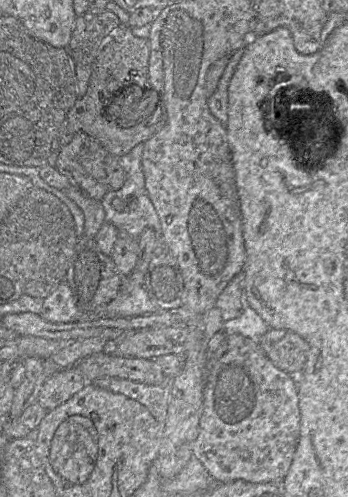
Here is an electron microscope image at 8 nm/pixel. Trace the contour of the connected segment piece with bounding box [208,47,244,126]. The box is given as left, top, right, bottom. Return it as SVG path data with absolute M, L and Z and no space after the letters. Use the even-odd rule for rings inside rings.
M244 47L235 51L230 57L229 62L218 82L217 88L208 97L208 108L211 114L224 126L228 122L228 87L231 78L241 60Z

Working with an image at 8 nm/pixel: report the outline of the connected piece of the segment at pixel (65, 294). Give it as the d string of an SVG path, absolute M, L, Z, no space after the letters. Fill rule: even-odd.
M63 281L45 299L43 299L40 317L52 323L72 323L80 320L69 285Z

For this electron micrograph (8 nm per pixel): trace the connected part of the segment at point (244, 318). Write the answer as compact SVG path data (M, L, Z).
M242 294L242 314L240 317L237 317L235 319L229 320L227 322L224 322L224 331L225 333L229 335L233 334L239 334L239 335L244 335L251 339L252 341L256 342L259 344L259 341L261 337L269 331L271 328L268 326L268 324L258 315L258 313L253 310L250 305L247 302L247 299L244 294Z

